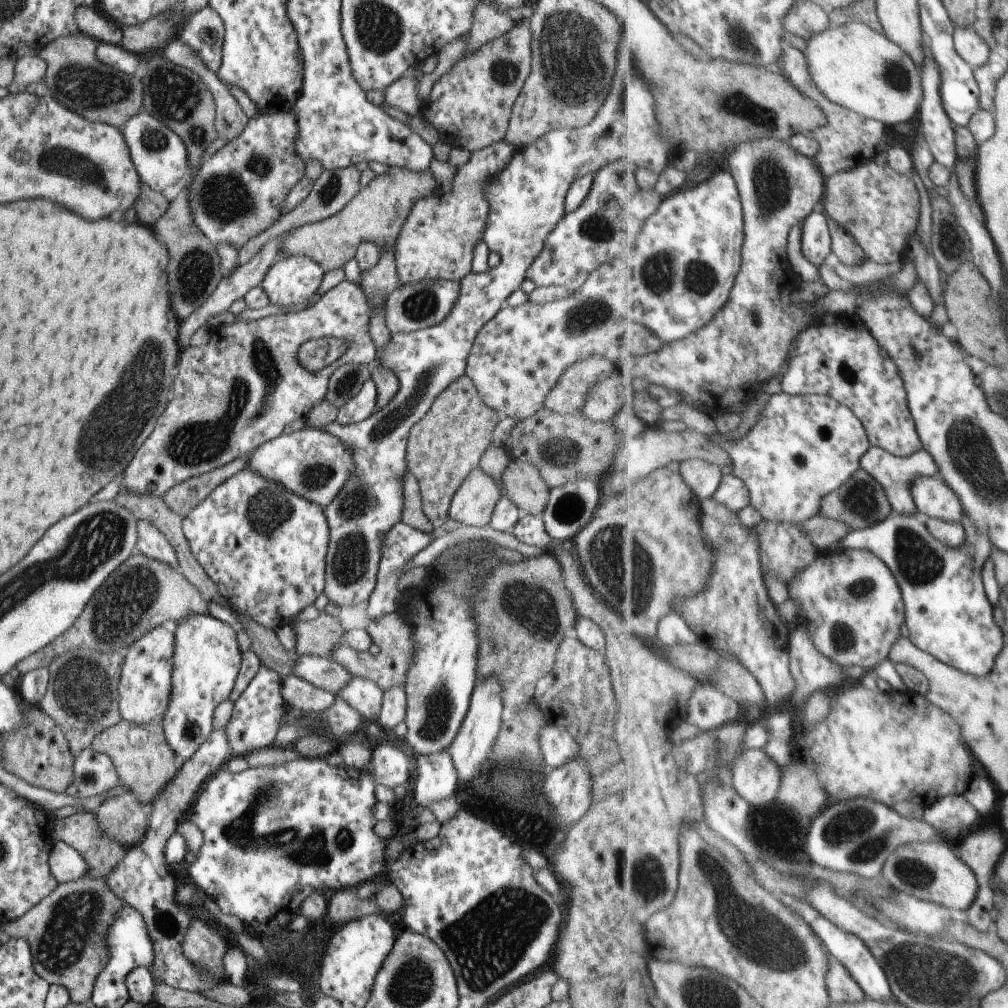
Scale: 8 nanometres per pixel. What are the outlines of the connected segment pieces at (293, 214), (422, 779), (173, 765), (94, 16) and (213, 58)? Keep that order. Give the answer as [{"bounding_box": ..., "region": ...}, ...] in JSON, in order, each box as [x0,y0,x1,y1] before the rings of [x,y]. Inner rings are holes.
[{"bounding_box":[236,166,360,266],"region":[[[355,166],[345,167],[335,170],[323,170],[321,174],[314,180],[313,186],[309,194],[299,203],[294,206],[290,211],[283,213],[275,222],[259,233],[257,236],[250,238],[243,246],[236,249],[238,258],[236,259],[236,266],[249,262],[249,259],[266,243],[270,240],[276,239],[280,235],[291,231],[298,226],[305,223],[317,222],[318,220],[326,219],[336,212],[339,212],[349,202],[357,191],[360,189],[359,185],[359,171]]]},{"bounding_box":[413,749,459,808],"region":[[[448,749],[413,757],[417,765],[413,784],[416,803],[428,808],[431,801],[454,798],[459,782]]]},{"bounding_box":[90,719,180,808],"region":[[[121,719],[113,726],[107,727],[94,736],[90,747],[106,754],[113,764],[118,784],[129,788],[129,793],[135,793],[142,806],[148,808],[155,795],[159,794],[167,783],[176,775],[180,761],[169,748],[162,733],[159,721],[149,721],[142,726],[136,726]]]},{"bounding_box":[74,7,122,44],"region":[[[77,7],[74,10],[74,21],[79,33],[93,37],[101,43],[118,44],[122,37],[122,31],[109,20],[101,16],[89,7]]]},{"bounding_box":[180,6,224,73],"region":[[[209,6],[198,10],[184,22],[180,39],[194,52],[212,73],[217,72],[222,55],[224,24],[219,15]]]}]

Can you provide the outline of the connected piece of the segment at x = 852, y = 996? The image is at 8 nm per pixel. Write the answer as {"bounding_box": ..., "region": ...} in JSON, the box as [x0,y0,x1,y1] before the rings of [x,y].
{"bounding_box":[827,950,866,1003],"region":[[[828,950],[830,958],[830,969],[828,970],[827,986],[830,991],[830,998],[838,1003],[862,1003],[866,994],[849,974],[849,971],[842,965],[842,962],[835,958]]]}

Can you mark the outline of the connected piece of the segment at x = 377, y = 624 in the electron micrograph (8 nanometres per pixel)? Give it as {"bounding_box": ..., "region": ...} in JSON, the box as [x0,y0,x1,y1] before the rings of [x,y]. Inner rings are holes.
{"bounding_box":[330,611,414,691],"region":[[[393,611],[384,614],[379,620],[369,620],[365,630],[370,635],[371,642],[375,642],[375,646],[379,647],[379,650],[375,650],[375,654],[369,654],[368,651],[359,652],[353,650],[350,646],[347,646],[347,643],[341,642],[334,649],[330,658],[335,658],[353,677],[369,679],[382,691],[395,685],[404,686],[406,670],[410,665],[410,658],[414,649],[409,626],[405,624],[399,613]]]}

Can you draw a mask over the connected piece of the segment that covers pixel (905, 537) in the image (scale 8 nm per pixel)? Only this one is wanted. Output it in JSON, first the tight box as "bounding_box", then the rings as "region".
{"bounding_box":[838,511,1006,677],"region":[[[975,511],[965,512],[963,524],[967,538],[963,540],[963,545],[954,549],[947,548],[915,513],[910,515],[899,513],[867,528],[851,530],[838,542],[838,548],[867,549],[882,558],[883,562],[894,571],[895,578],[902,587],[906,602],[906,626],[910,639],[919,648],[929,651],[929,654],[940,658],[944,663],[976,677],[987,676],[994,669],[996,658],[1002,653],[1006,641],[1004,628],[997,626],[995,622],[993,612],[995,604],[989,602],[980,580],[983,564],[993,552],[992,542],[984,537],[978,527],[981,520],[982,517],[975,514]]]}

